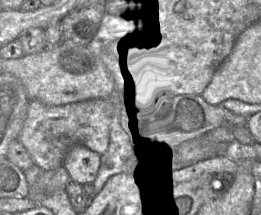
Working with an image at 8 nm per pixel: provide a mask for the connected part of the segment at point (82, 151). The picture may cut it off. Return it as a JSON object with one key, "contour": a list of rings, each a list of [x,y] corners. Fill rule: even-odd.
{"contour":[[[75,144],[67,151],[63,166],[72,181],[84,185],[94,182],[99,170],[100,158],[100,154],[81,144]]]}

